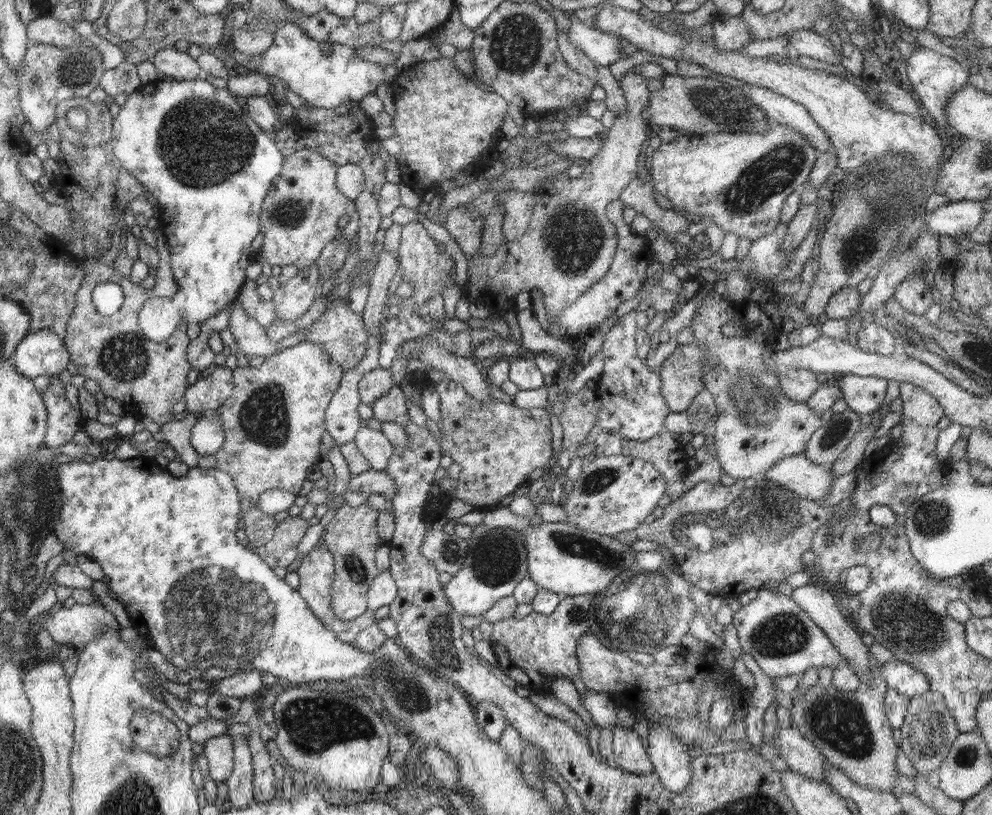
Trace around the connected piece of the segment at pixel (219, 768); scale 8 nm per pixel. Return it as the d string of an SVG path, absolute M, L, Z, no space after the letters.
M226 734L215 736L206 740L204 744L204 756L208 759L208 774L210 778L220 785L232 775L233 762L233 737Z

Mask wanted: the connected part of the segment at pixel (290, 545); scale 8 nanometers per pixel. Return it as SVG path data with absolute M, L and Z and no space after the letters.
M288 515L278 523L271 543L264 544L262 547L253 546L247 539L243 528L239 530L238 535L240 542L246 548L251 552L258 553L272 568L276 566L288 568L296 560L296 557L300 556L298 543L302 540L308 527L307 520L300 516Z

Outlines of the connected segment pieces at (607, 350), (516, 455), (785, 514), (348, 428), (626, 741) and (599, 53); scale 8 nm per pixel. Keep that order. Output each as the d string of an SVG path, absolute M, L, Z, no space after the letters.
M635 310L622 316L604 335L601 352L606 359L597 380L600 412L596 415L594 425L600 430L606 428L610 434L616 433L630 440L646 442L665 429L664 421L669 410L662 393L660 371L650 370L646 358L634 356L634 318L637 313Z
M442 380L435 386L440 396L440 444L443 453L462 466L456 493L452 498L473 504L477 509L499 503L504 495L514 493L530 481L530 474L536 468L546 469L552 453L552 425L545 408L522 409L513 404L492 398L490 404L480 403L472 398L464 387L454 380Z
M763 477L737 479L731 486L701 481L686 495L664 507L662 518L635 528L638 539L652 540L668 548L674 556L674 566L696 587L722 597L737 597L741 593L767 586L771 581L784 581L794 572L808 571L802 555L812 548L812 539L820 528L832 527L840 517L853 509L851 497L838 505L822 507L798 496L772 480Z
M370 336L372 352L368 352L368 360L360 360L351 371L343 374L340 388L327 411L327 431L335 440L336 446L342 446L355 439L361 425L358 407L361 403L359 382L363 374L380 367L380 340Z
M614 727L614 759L612 764L624 771L650 775L654 772L654 764L649 756L649 750L644 746L642 738L632 728Z
M576 16L571 17L571 23L567 35L569 36L569 41L578 49L583 50L583 53L594 62L597 66L609 67L618 62L621 56L621 46L619 43L619 38L616 35L605 33L600 29L592 28L588 24L579 21Z

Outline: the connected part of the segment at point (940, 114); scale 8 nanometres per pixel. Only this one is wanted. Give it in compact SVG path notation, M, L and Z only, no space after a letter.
M924 46L914 51L909 58L906 58L906 61L906 72L913 90L920 96L925 108L935 118L936 123L942 128L946 127L946 130L952 130L945 117L945 104L959 88L962 88L962 85L968 83L968 78L971 76L969 70L960 66L955 59Z

